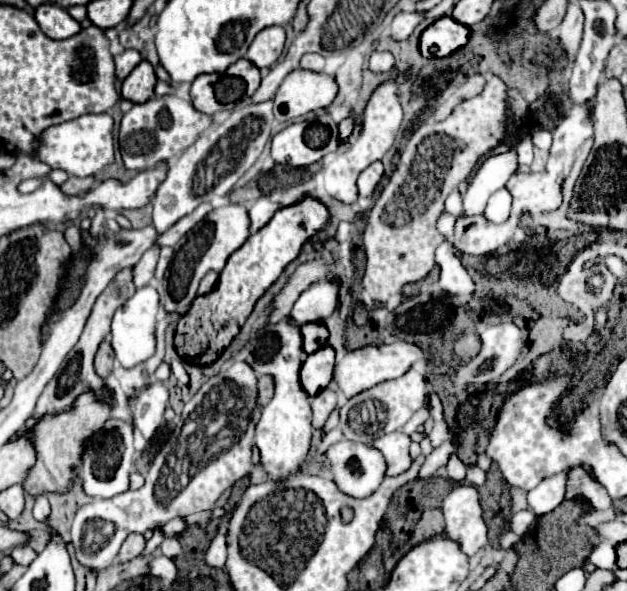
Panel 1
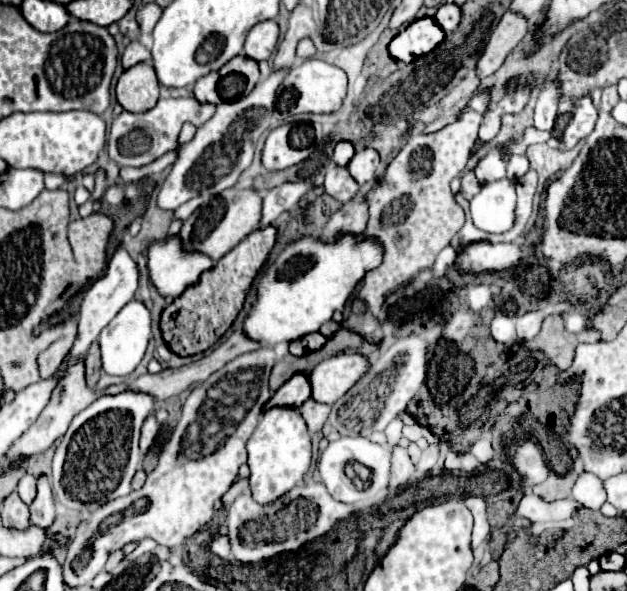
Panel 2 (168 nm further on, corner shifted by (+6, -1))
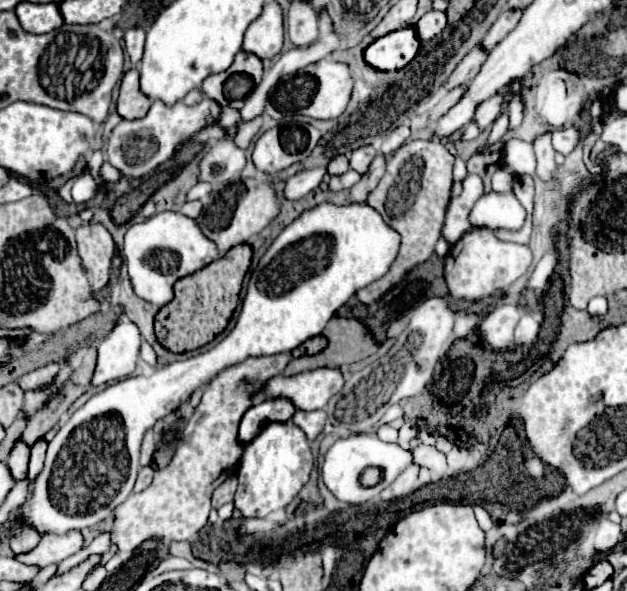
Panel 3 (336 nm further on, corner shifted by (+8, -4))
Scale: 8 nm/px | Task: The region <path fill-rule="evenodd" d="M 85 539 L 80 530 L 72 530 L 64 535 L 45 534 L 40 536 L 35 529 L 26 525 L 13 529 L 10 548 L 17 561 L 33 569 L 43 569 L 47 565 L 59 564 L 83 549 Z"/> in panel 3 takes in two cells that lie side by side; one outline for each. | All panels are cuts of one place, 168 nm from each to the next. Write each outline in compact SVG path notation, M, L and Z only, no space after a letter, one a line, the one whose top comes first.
M30 526L17 527L13 529L10 537L10 548L15 556L30 553L37 547L40 539L41 536Z
M72 530L64 535L45 534L41 536L37 547L30 553L17 555L17 561L33 569L43 569L47 565L59 564L71 555L83 549L85 539L80 530Z

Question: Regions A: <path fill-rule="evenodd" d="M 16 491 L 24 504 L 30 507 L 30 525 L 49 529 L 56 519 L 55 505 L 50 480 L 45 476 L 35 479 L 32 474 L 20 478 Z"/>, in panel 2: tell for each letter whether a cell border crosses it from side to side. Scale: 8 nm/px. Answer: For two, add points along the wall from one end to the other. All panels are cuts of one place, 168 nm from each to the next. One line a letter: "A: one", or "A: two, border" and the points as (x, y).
A: two, border (38, 479), (35, 483), (35, 495), (30, 506)

